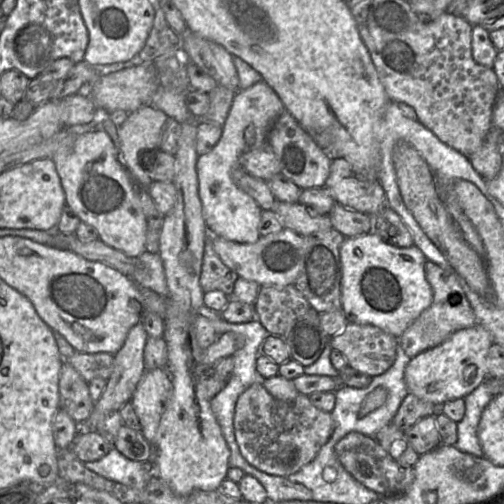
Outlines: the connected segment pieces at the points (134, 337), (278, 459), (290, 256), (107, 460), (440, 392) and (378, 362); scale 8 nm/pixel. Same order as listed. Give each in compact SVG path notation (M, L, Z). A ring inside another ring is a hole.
M142 322L137 323L130 329L123 346L113 355L113 370L110 377L107 379L106 388L101 398L94 404L94 408L88 420L80 425L80 430L95 431L98 422L101 422L108 414L119 411L122 406L130 402L138 383L147 371L144 361L144 348L147 339L148 334Z
M261 383L251 385L239 396L233 425L237 445L245 460L256 469L275 476L289 476L310 463L334 430L331 412L316 408L307 395L299 394L292 401L281 401L274 398Z
M285 227L278 233L260 236L255 243L238 243L218 236L212 236L212 242L215 252L227 267L239 277L261 286L284 287L294 284L305 254L304 237Z
M111 448L102 459L86 462L84 466L91 472L123 485L142 489L154 476L143 468L143 462L126 458L117 449Z
M479 324L454 332L440 345L412 357L405 368L404 380L408 392L440 407L454 399L464 398L487 377L487 353L493 339Z
M348 322L329 343L344 355L348 366L374 377L393 365L399 340L374 325Z

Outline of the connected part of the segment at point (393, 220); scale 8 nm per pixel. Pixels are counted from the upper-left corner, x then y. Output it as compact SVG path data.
M387 205L374 214L369 214L371 234L378 235L384 241L396 247L414 245L412 232L401 217Z

